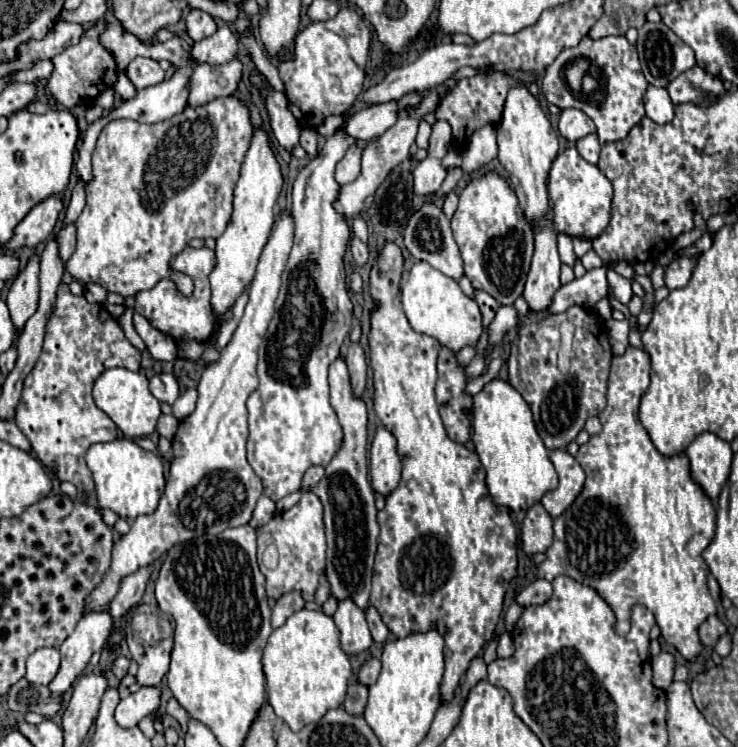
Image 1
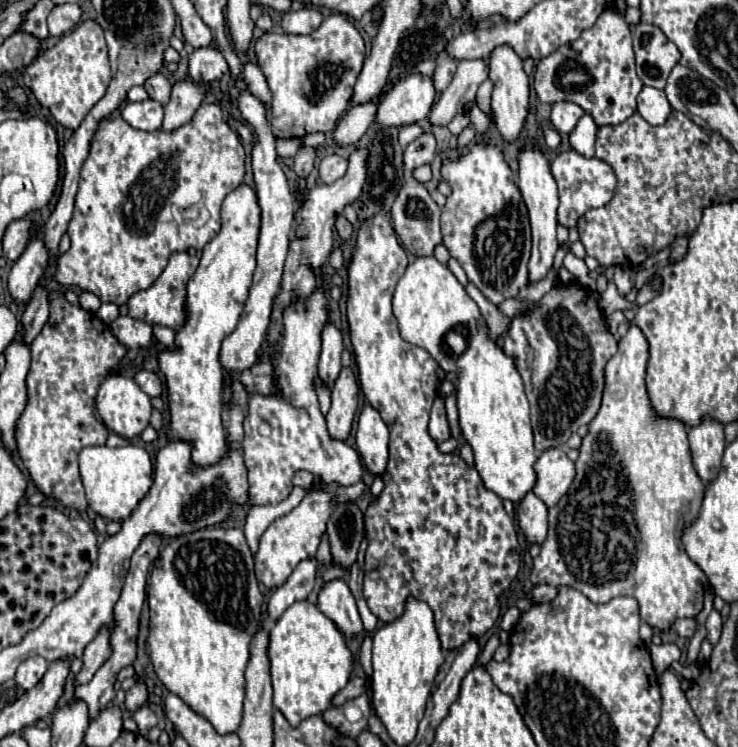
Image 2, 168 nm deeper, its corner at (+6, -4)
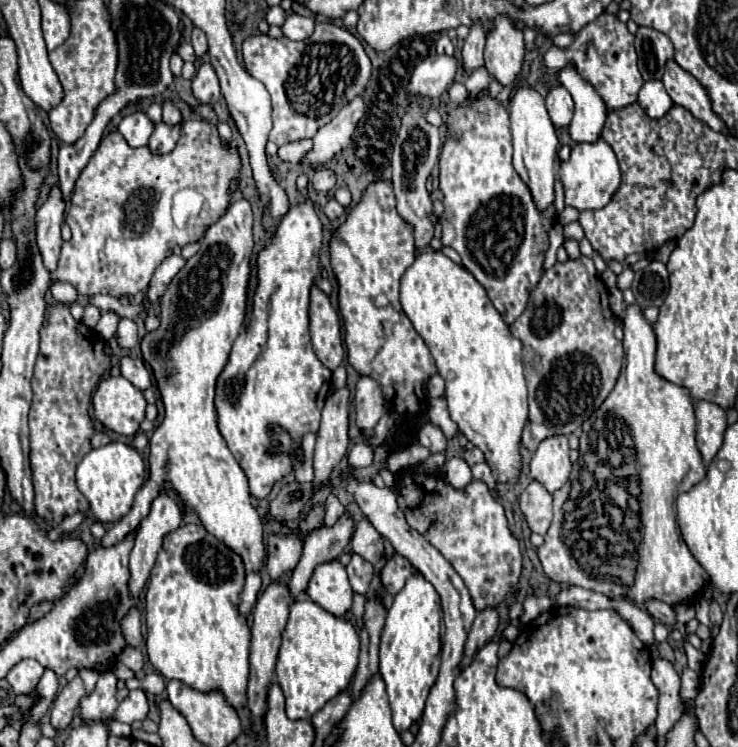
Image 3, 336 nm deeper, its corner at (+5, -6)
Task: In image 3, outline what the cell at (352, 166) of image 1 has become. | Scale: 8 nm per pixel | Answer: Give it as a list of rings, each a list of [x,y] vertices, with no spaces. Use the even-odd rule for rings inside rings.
[[[317,167],[311,179],[311,187],[315,193],[329,193],[335,187],[335,173],[327,167]]]

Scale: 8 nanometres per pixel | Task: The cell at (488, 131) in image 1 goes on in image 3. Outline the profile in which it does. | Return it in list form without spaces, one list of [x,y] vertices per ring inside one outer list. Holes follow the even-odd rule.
[[[485,67],[475,69],[475,71],[469,75],[469,79],[465,81],[465,87],[467,87],[467,91],[469,91],[469,99],[473,99],[481,89],[485,89],[485,85],[491,85],[491,81],[493,81],[493,77],[489,75],[489,71],[487,71]]]

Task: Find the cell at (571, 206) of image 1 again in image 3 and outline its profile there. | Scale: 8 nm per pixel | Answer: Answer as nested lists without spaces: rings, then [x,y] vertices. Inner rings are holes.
[[[601,137],[595,143],[577,143],[571,151],[571,159],[561,163],[559,177],[565,187],[565,203],[579,211],[605,207],[621,183],[617,157],[611,145]]]

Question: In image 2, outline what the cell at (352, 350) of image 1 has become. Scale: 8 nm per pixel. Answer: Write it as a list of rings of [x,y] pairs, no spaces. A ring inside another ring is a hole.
[[[344,367],[332,389],[332,407],[326,415],[326,423],[332,437],[346,439],[352,429],[352,421],[358,409],[358,383],[354,371]]]

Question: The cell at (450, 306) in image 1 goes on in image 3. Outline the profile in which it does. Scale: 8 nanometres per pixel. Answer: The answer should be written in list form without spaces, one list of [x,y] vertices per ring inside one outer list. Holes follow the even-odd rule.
[[[423,251],[401,277],[401,305],[413,327],[425,339],[439,375],[445,379],[445,397],[451,419],[459,425],[465,437],[477,445],[491,469],[497,469],[499,481],[515,481],[521,467],[519,435],[527,423],[527,387],[521,363],[521,341],[511,335],[507,323],[493,307],[485,287],[459,263],[445,257],[441,251]]]

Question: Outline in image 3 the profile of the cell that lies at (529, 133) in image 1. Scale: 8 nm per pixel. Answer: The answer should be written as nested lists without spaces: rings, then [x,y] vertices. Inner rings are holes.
[[[497,15],[487,33],[485,67],[501,85],[511,85],[521,71],[523,55],[523,31],[507,15]]]

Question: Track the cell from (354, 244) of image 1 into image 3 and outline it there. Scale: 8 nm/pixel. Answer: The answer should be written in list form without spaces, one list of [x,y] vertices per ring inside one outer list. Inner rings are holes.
[[[329,199],[327,205],[323,207],[323,213],[333,221],[333,219],[339,219],[339,217],[345,213],[345,209],[343,209],[335,199]]]

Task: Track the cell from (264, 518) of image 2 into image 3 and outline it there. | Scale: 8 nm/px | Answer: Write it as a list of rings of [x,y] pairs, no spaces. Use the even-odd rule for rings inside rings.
[[[249,573],[247,579],[245,579],[245,585],[243,585],[243,591],[241,591],[241,603],[239,603],[239,615],[241,617],[249,617],[251,615],[251,609],[257,601],[257,593],[259,593],[259,587],[261,587],[261,577],[259,573]]]

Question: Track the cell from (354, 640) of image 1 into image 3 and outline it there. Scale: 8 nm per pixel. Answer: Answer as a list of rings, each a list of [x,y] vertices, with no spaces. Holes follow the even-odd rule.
[[[337,559],[317,565],[309,579],[307,595],[329,613],[343,617],[345,611],[351,609],[353,601],[353,589],[349,585],[345,567]]]

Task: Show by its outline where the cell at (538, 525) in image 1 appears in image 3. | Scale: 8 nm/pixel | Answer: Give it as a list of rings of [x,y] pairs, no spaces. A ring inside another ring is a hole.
[[[533,479],[521,493],[519,503],[531,531],[545,535],[551,525],[551,503],[553,503],[551,493],[539,481]]]

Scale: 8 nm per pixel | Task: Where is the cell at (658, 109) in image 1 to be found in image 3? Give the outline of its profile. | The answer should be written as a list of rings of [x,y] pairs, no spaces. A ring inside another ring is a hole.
[[[647,81],[647,83],[641,87],[637,101],[639,101],[639,105],[643,107],[643,111],[645,111],[651,119],[663,117],[663,115],[671,109],[671,105],[673,105],[673,101],[671,101],[671,97],[667,95],[667,91],[665,91],[665,87],[663,87],[661,81]]]

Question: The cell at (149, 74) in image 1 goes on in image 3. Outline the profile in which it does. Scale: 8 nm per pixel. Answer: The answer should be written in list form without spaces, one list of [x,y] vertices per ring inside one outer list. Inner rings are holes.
[[[169,101],[163,103],[163,123],[167,123],[169,127],[183,123],[183,117],[181,117],[179,109],[173,103],[169,103]]]

